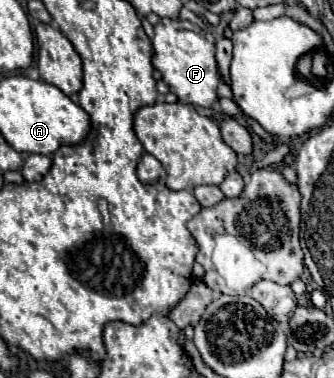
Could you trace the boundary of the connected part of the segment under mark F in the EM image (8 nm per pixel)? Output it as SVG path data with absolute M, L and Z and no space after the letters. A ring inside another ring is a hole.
M161 19L155 25L155 37L151 45L153 45L153 67L161 71L163 81L167 83L169 91L173 91L181 103L211 107L217 101L215 39L207 29L203 33L191 21Z

